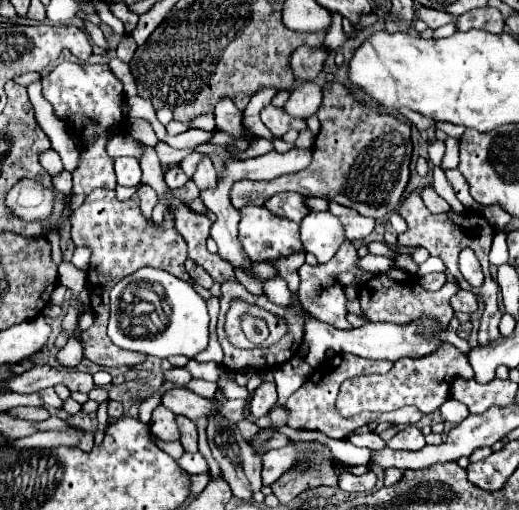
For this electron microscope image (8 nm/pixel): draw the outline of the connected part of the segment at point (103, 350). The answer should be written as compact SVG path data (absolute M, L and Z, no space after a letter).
M95 189L85 203L73 211L71 215L71 237L75 245L91 247L91 265L87 269L87 291L91 295L91 309L95 315L93 325L87 331L79 333L79 339L85 349L85 359L97 363L101 367L135 367L137 363L145 361L145 355L123 351L111 343L107 337L107 317L109 317L109 291L127 275L135 273L141 267L157 267L169 271L171 275L189 281L185 271L187 259L187 243L175 229L175 219L171 213L165 213L163 223L155 225L151 219L145 219L139 203L119 201L115 191L109 189Z

